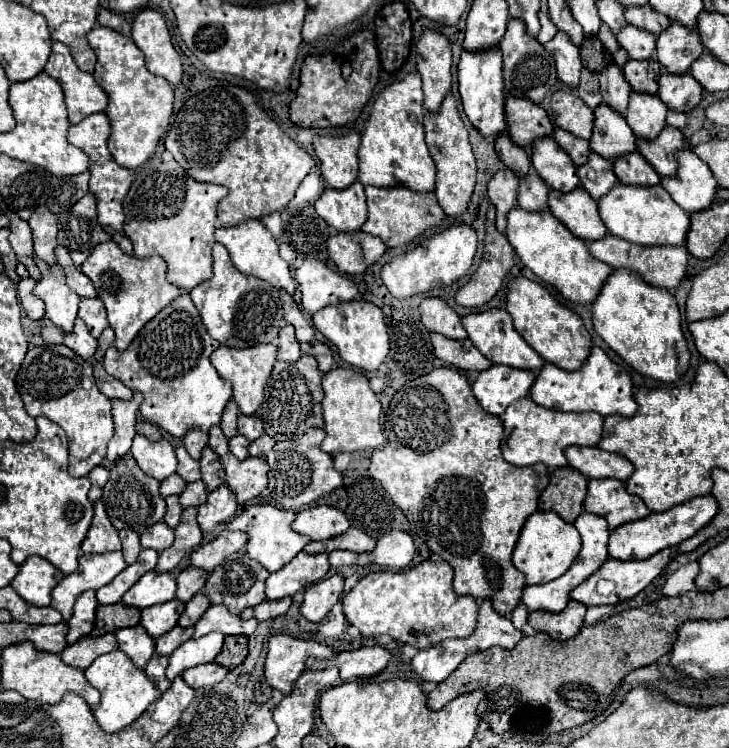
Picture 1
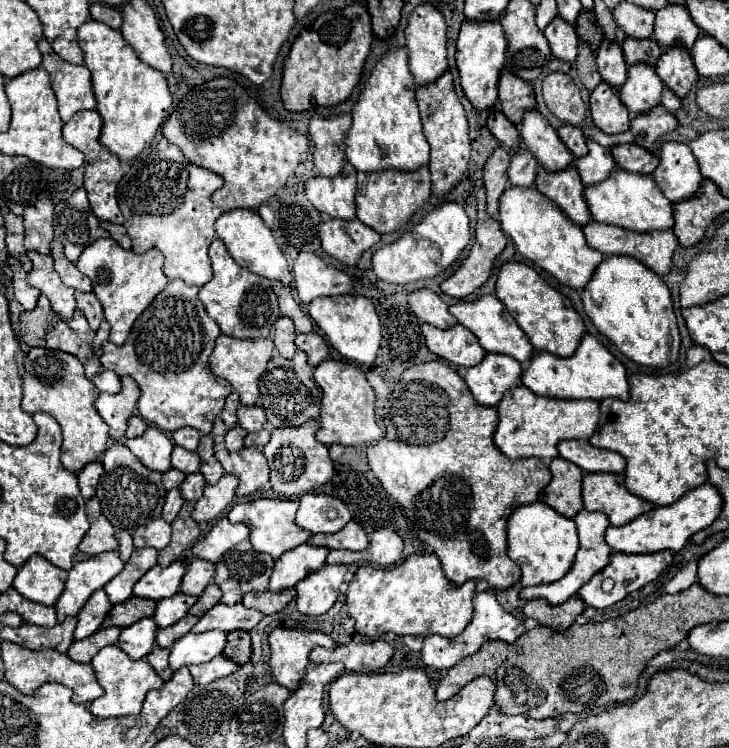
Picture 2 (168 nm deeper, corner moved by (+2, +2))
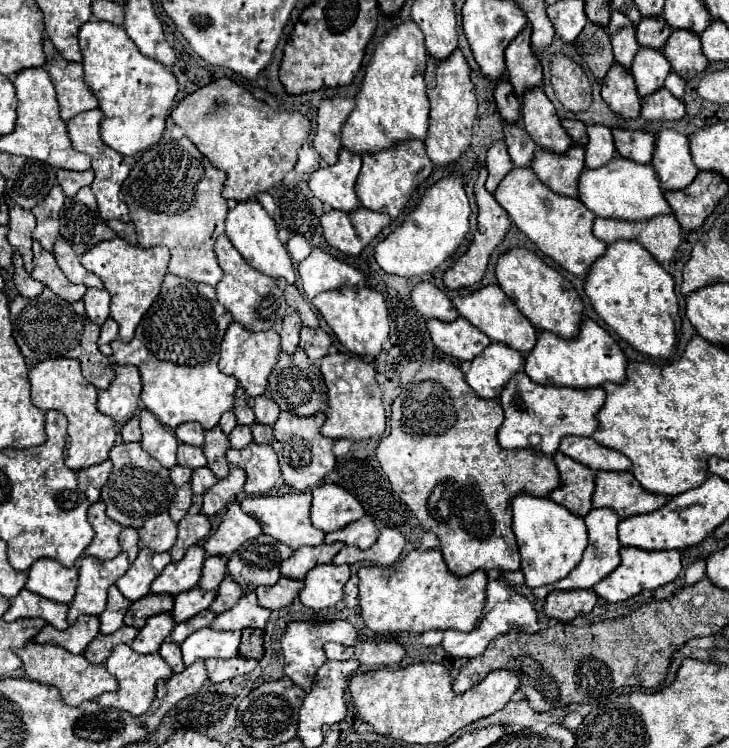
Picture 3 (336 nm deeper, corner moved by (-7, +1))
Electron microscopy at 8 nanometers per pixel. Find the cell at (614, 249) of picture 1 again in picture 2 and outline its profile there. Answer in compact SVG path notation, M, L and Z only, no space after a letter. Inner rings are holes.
M589 223L583 229L585 237L587 237L587 245L601 251L605 257L609 255L627 255L627 257L635 257L637 261L641 261L645 267L649 267L651 271L655 271L657 275L667 275L671 269L671 259L673 259L673 251L677 249L677 237L673 235L673 231L655 231L655 233L631 233L627 229L615 229L615 225L603 225L603 223Z

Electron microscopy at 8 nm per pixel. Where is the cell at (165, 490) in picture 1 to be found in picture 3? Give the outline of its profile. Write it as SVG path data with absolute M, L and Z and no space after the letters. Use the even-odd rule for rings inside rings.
M172 466L170 468L170 476L172 476L172 482L176 484L176 488L180 488L182 484L186 484L186 482L190 482L190 478L192 478L192 468L188 468L188 466Z

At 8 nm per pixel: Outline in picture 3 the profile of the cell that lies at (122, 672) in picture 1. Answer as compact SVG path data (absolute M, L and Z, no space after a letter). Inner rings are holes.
M118 644L112 654L106 660L106 668L110 674L116 676L120 688L116 692L110 694L100 694L98 696L98 704L100 706L108 706L108 708L118 708L118 710L126 710L132 716L140 716L148 710L148 706L154 700L154 692L156 692L156 682L158 680L168 680L172 676L172 668L164 662L164 658L160 654L138 654L134 652L128 644Z

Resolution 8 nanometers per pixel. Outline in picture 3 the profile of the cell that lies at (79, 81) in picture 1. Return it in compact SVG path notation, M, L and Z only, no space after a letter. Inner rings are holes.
M48 38L42 40L42 46L44 46L44 54L46 54L46 62L42 68L50 74L54 86L56 86L62 120L70 120L72 116L76 116L80 112L98 108L94 94L90 92L90 88L84 82L82 64L64 60Z

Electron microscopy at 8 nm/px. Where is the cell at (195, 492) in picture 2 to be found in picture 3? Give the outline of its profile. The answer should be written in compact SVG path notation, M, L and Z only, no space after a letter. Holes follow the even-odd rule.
M194 468L192 474L192 492L194 494L204 494L212 484L216 484L218 478L212 474L210 468Z

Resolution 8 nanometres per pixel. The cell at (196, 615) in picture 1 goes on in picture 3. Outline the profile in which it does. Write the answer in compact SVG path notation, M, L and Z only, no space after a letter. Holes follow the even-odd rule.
M226 576L218 588L218 594L216 594L216 600L212 602L210 610L220 614L220 612L226 612L230 610L242 596L242 586L232 578L232 576Z

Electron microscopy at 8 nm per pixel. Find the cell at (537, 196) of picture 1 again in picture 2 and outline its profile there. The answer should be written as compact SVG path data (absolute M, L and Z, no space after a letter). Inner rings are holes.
M521 147L519 151L511 153L511 165L509 165L509 181L513 187L535 187L535 177L539 171L539 163L535 157Z

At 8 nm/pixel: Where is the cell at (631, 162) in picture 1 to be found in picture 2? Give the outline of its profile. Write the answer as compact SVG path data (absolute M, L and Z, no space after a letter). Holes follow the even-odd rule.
M625 143L617 145L611 149L613 159L619 169L631 171L631 173L641 173L641 175L651 175L655 167L659 165L659 157L649 153L647 149L639 147L637 143Z

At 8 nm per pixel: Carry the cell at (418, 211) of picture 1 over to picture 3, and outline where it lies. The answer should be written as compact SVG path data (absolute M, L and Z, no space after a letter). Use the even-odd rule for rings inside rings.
M400 142L400 146L392 150L380 150L380 154L362 154L362 170L356 180L356 194L364 208L378 210L396 218L412 192L424 182L432 172L432 160L426 154L424 142Z

